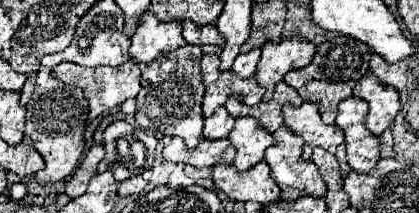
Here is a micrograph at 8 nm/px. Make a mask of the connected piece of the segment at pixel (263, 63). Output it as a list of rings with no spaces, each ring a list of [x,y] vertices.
[[[299,36],[283,38],[277,44],[267,42],[261,50],[263,50],[263,54],[257,64],[255,78],[261,86],[267,88],[267,92],[263,96],[265,102],[271,100],[275,84],[281,82],[289,70],[307,66],[315,56],[315,44],[311,44],[305,38],[301,40]]]

